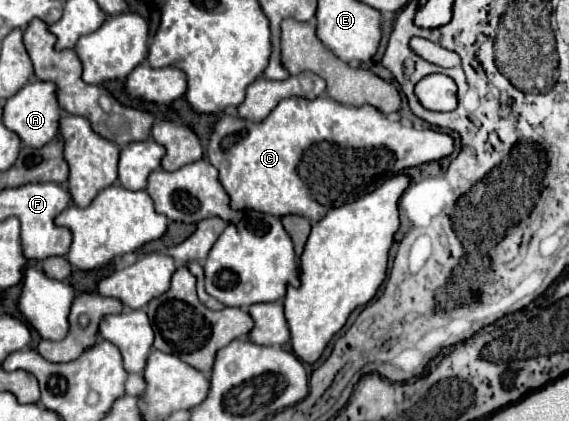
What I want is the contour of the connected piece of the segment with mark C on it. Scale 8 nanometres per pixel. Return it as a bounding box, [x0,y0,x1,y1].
[206,96,454,222]

